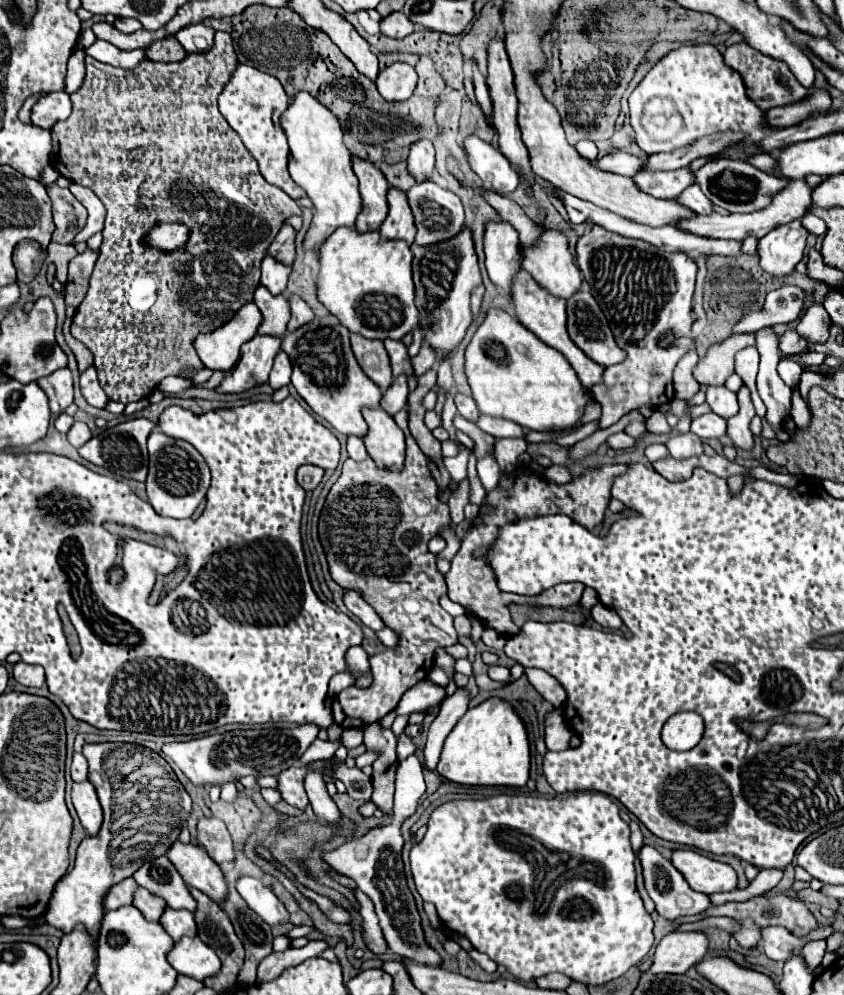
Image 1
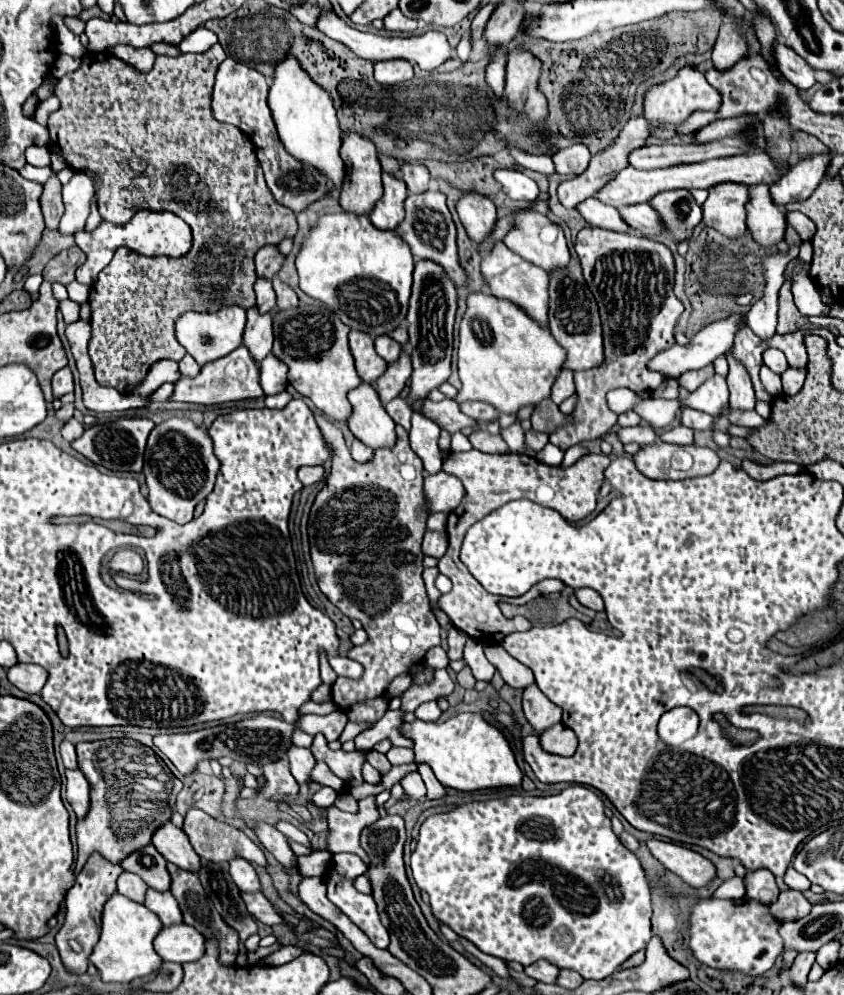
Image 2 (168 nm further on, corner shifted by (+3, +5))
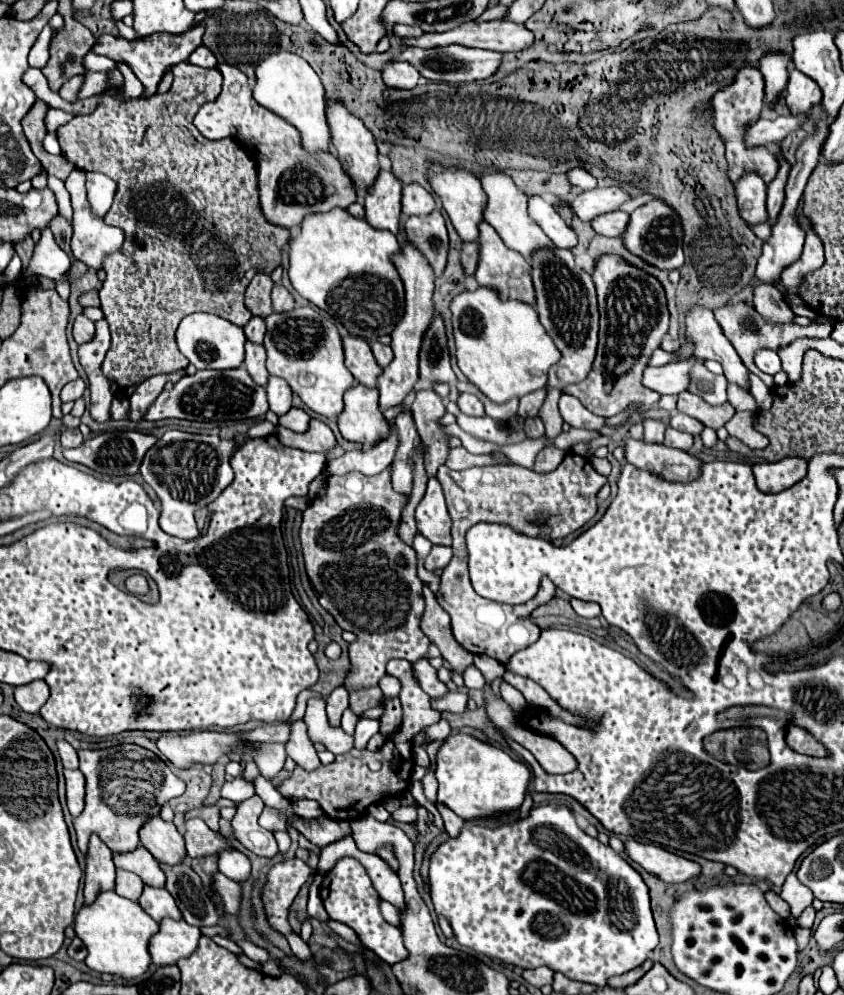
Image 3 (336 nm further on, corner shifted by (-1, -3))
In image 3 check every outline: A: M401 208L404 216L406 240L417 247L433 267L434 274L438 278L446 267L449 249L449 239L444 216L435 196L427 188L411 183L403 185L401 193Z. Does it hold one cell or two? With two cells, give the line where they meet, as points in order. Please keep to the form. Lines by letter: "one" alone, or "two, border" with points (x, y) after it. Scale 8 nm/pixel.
A: two, border (438, 207), (423, 215), (413, 215), (404, 218)

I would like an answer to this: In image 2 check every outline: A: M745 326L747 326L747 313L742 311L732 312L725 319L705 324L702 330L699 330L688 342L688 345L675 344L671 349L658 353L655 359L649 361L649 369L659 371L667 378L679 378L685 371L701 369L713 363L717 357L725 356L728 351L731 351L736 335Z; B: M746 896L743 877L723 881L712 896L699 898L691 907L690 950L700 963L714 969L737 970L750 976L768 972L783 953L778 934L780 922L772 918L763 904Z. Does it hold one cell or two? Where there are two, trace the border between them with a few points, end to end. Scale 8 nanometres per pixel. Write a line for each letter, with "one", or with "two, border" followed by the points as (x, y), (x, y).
A: one
B: two, border (710, 896), (727, 899), (744, 897)

